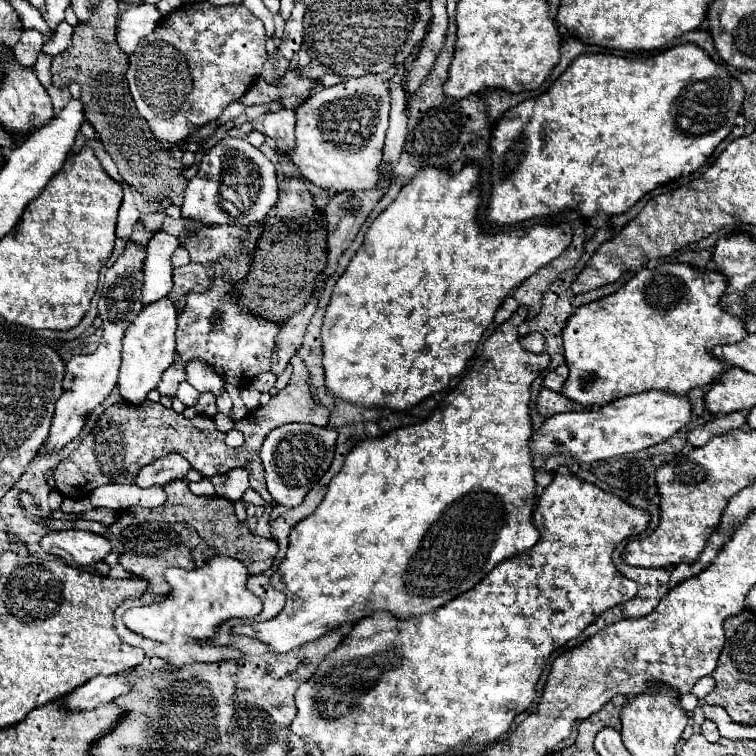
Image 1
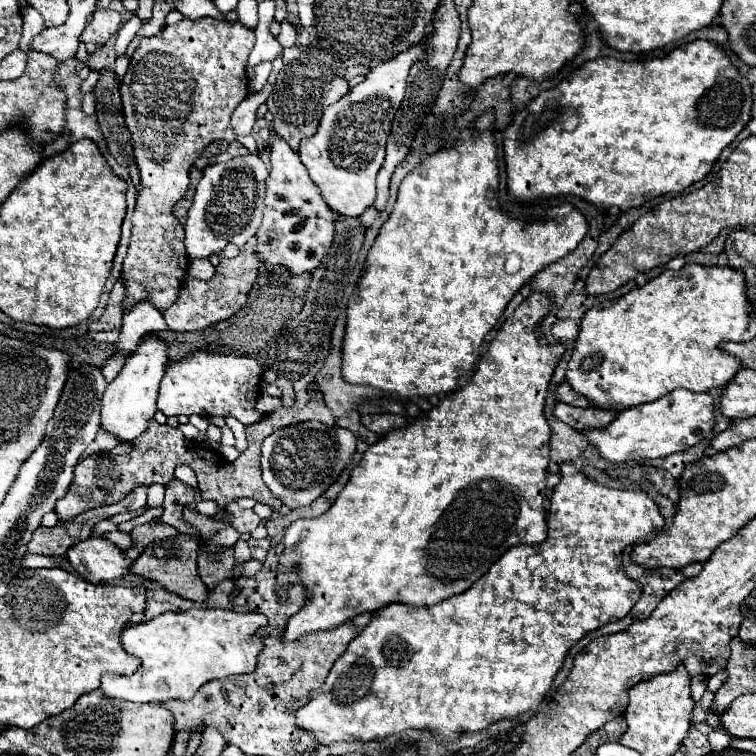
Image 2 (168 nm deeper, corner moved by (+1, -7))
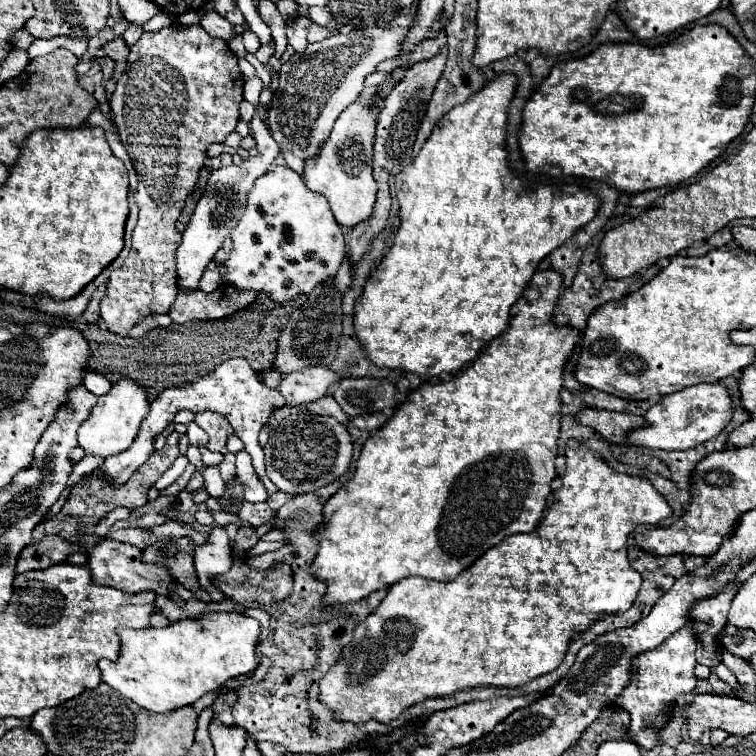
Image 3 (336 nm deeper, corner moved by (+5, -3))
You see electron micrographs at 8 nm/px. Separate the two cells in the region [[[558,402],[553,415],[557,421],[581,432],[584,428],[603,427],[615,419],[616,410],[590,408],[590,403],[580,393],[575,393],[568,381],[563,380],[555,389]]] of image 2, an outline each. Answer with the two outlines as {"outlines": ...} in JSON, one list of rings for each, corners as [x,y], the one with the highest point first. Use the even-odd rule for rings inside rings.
{"outlines":[[[[563,380],[555,389],[557,400],[567,403],[571,406],[578,406],[581,408],[590,408],[590,403],[580,393],[575,393],[569,385],[568,381]]],[[[561,401],[555,403],[554,408],[553,415],[557,421],[579,432],[584,428],[606,426],[616,415],[616,410],[581,408]]]]}

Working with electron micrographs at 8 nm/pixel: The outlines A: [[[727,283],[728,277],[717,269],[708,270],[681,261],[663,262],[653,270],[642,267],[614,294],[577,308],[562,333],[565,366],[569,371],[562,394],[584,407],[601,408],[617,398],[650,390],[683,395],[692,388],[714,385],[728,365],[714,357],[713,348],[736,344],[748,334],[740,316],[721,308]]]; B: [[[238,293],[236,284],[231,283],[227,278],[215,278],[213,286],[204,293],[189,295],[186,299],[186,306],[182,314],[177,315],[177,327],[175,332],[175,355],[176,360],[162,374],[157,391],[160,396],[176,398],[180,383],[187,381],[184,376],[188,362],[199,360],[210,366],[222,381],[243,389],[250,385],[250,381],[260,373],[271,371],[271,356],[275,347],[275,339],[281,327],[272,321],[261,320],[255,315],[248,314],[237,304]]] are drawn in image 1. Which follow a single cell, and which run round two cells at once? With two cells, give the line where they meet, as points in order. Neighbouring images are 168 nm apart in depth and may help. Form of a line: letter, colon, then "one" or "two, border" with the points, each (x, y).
A: one
B: one

